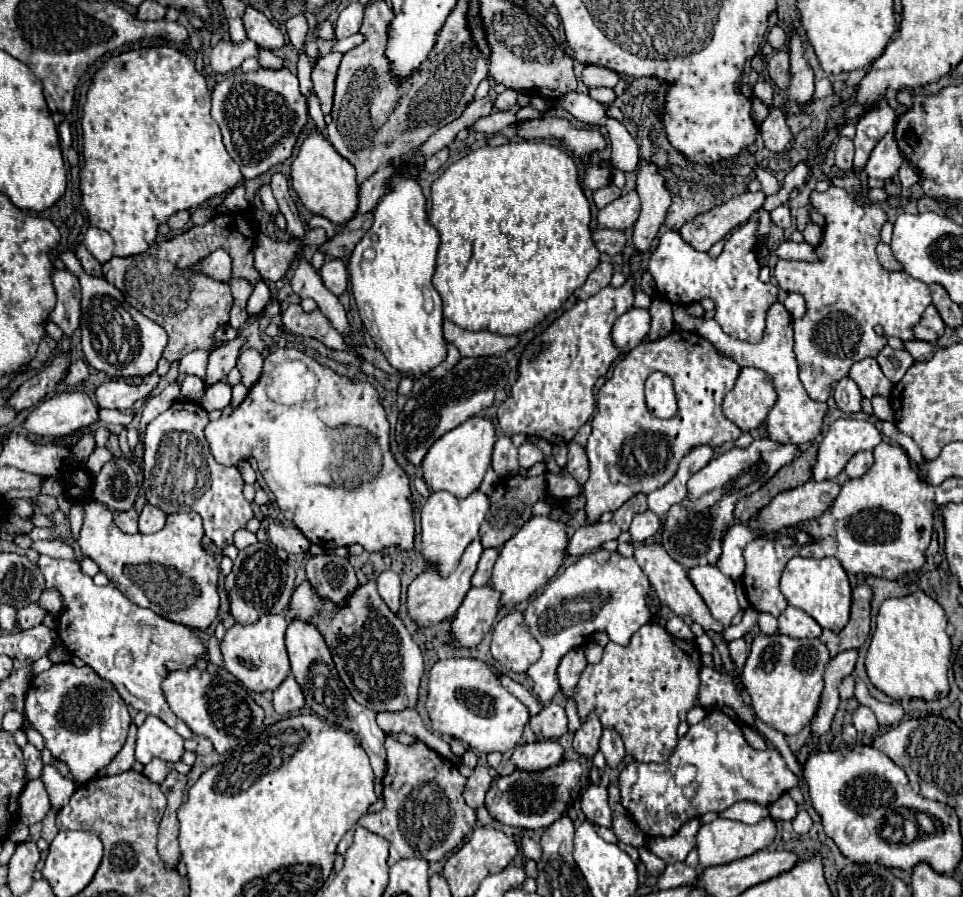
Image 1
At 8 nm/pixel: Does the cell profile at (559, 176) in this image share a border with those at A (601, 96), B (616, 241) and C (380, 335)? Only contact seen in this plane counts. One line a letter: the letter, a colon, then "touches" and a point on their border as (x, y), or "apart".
A: apart
B: touches (594, 242)
C: touches (435, 265)

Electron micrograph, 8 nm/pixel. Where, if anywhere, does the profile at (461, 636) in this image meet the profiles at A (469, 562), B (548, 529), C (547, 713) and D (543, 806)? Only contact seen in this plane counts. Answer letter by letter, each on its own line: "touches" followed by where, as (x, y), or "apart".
A: touches (461, 603)
B: touches (496, 591)
C: apart
D: apart

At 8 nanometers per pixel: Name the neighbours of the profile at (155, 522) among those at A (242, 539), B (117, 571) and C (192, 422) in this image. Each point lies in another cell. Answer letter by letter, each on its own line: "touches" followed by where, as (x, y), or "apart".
A: apart
B: touches (155, 531)
C: touches (158, 507)

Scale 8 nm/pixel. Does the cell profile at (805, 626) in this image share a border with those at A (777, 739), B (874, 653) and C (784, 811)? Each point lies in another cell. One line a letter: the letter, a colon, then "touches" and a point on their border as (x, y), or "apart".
A: apart
B: apart
C: apart

